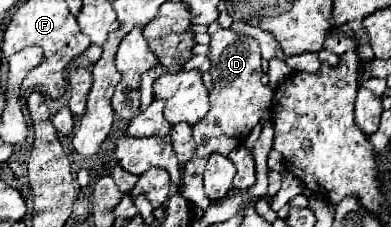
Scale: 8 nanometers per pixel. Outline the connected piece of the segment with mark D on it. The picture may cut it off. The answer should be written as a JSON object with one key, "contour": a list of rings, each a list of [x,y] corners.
{"contour":[[[212,22],[208,26],[208,34],[210,34],[208,58],[212,62],[210,76],[212,76],[212,84],[214,84],[214,90],[210,90],[212,106],[210,106],[208,114],[192,128],[194,142],[196,142],[196,154],[192,156],[192,160],[188,160],[184,164],[182,186],[180,186],[180,196],[184,196],[188,202],[200,206],[202,210],[206,210],[210,206],[210,200],[206,198],[204,188],[202,188],[202,172],[204,172],[204,166],[206,166],[210,154],[220,152],[222,156],[228,156],[232,150],[240,148],[244,144],[244,140],[248,138],[250,130],[260,122],[264,108],[272,106],[272,98],[274,98],[272,88],[262,86],[262,82],[260,82],[260,76],[262,76],[260,46],[254,38],[238,36],[232,30],[222,28],[218,22]]]}

